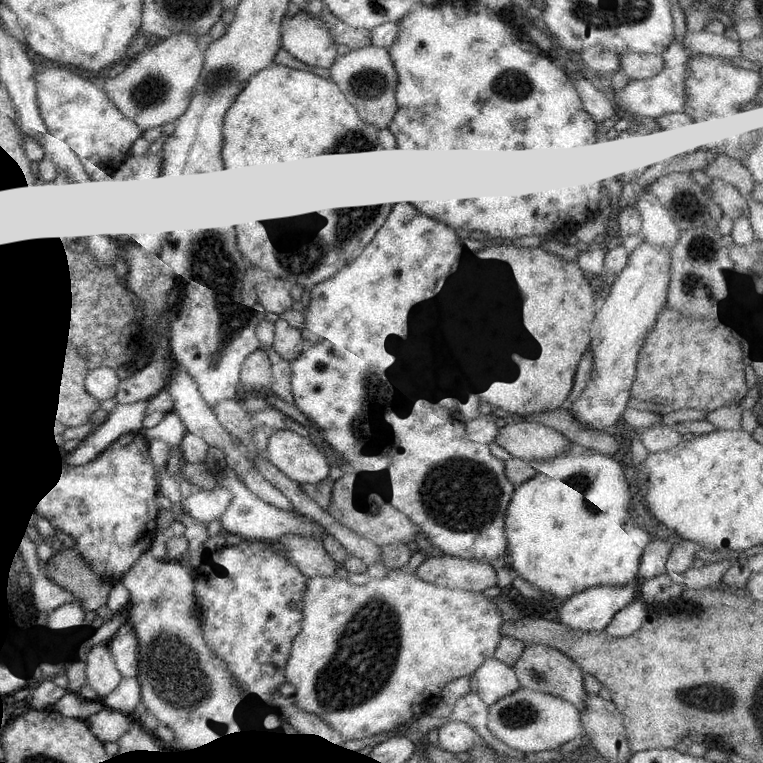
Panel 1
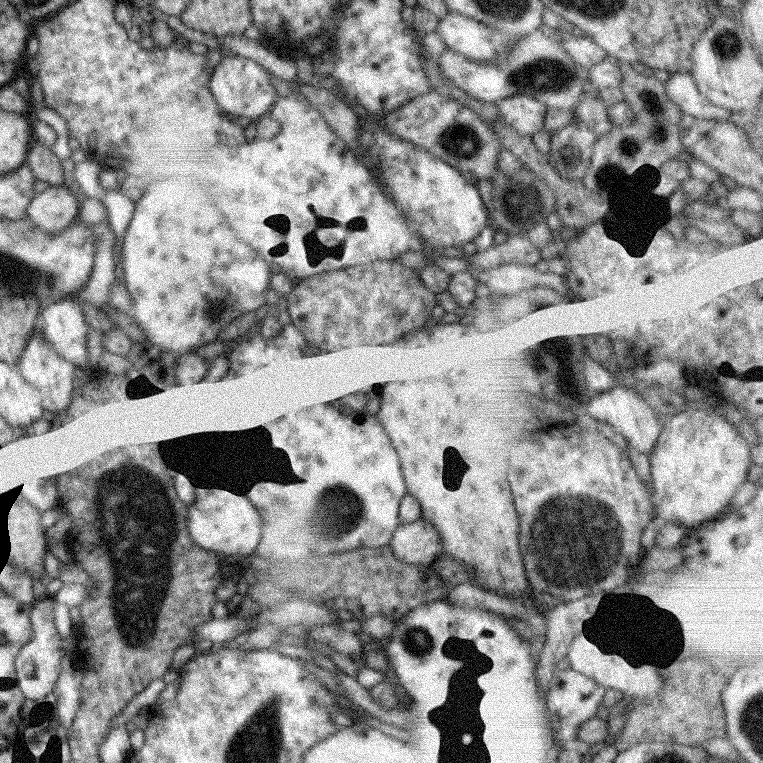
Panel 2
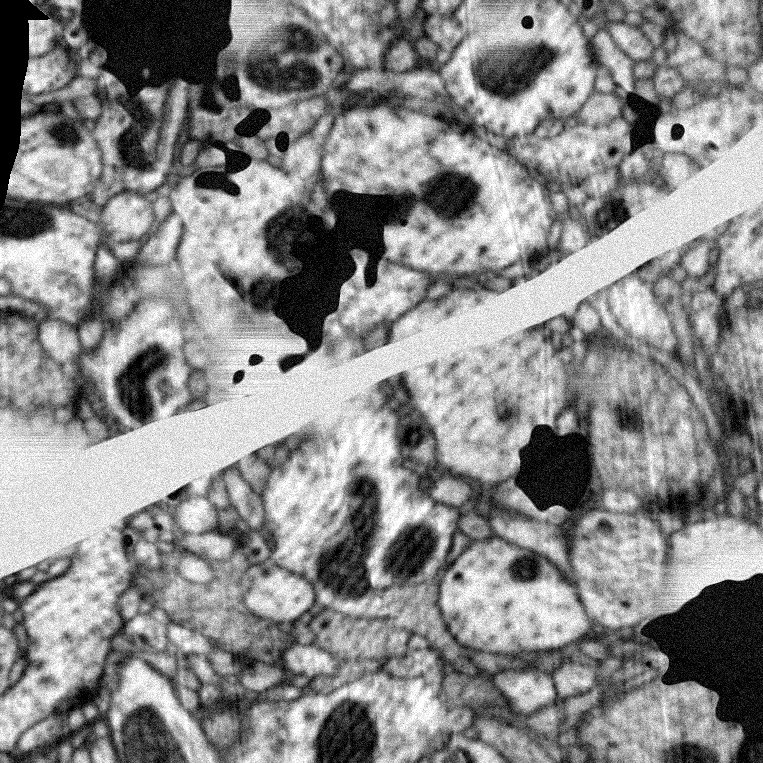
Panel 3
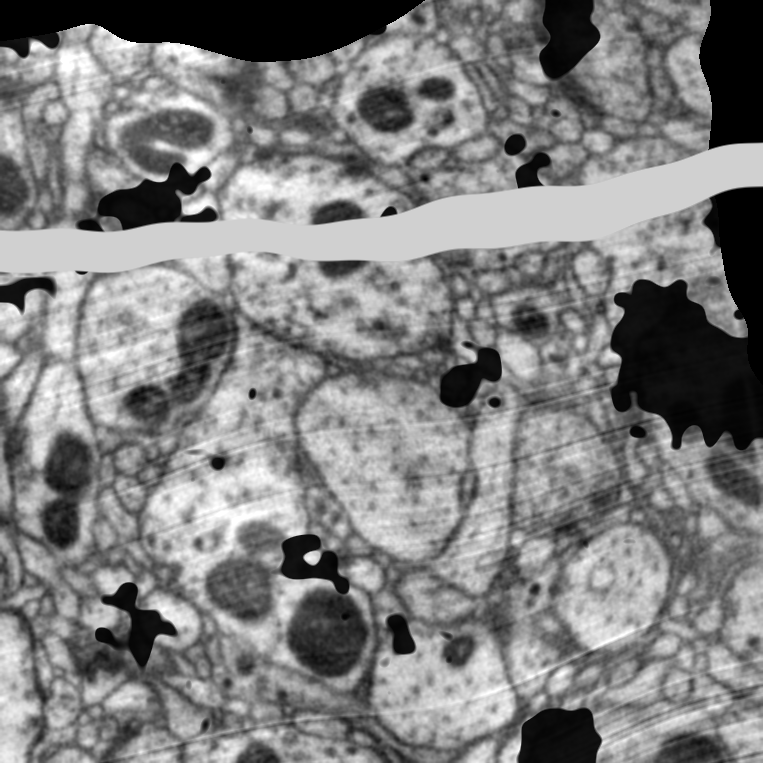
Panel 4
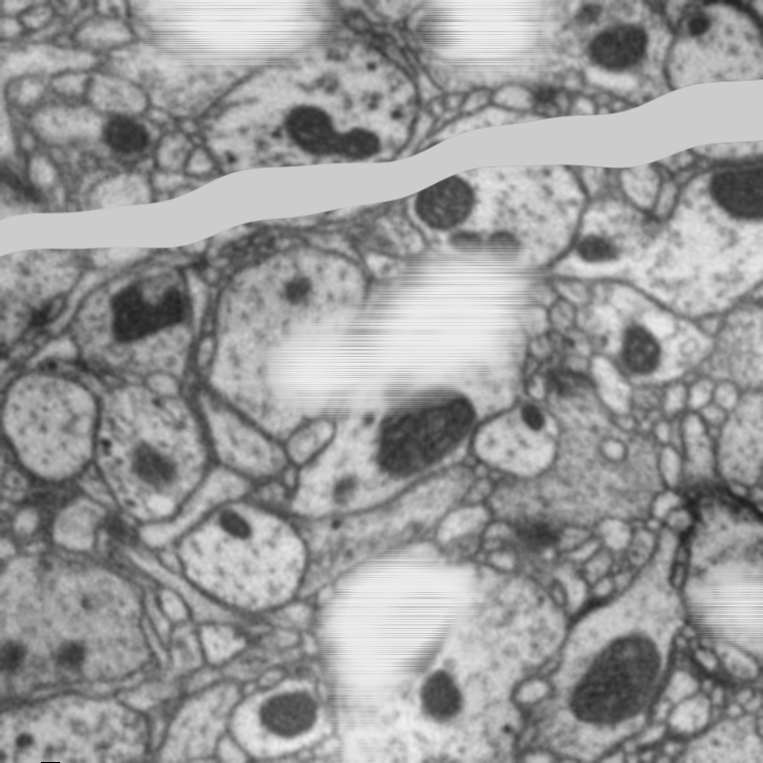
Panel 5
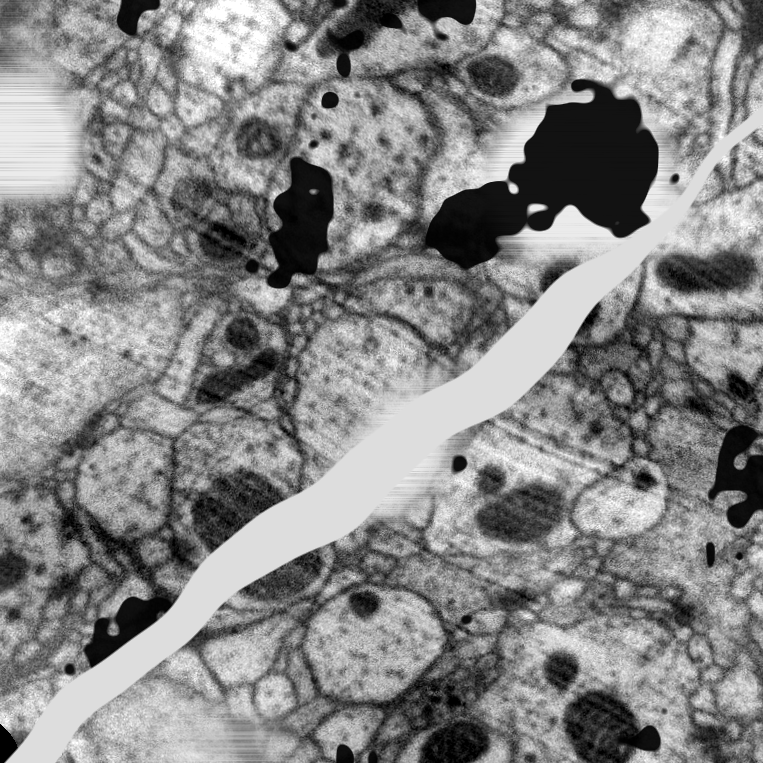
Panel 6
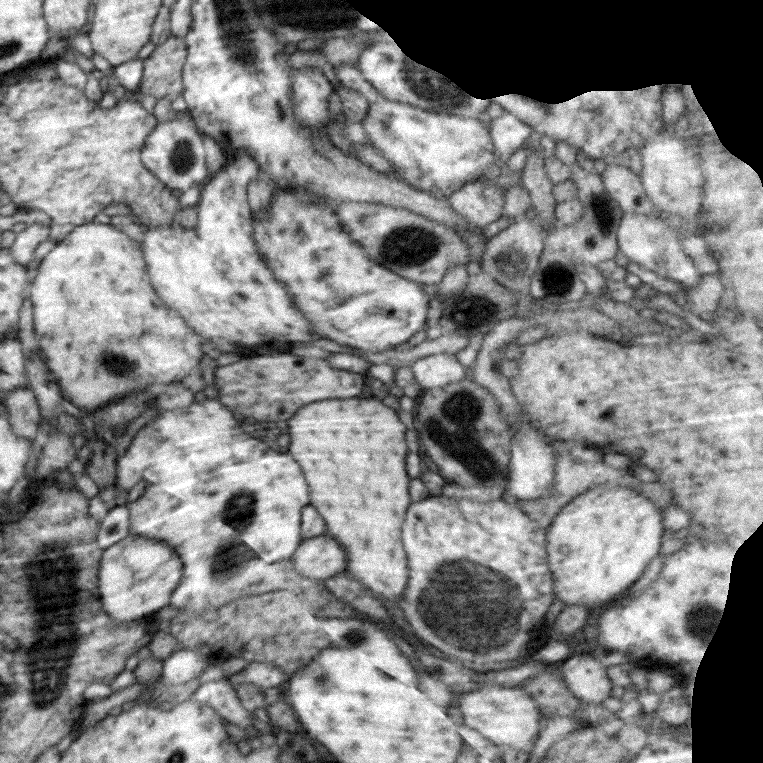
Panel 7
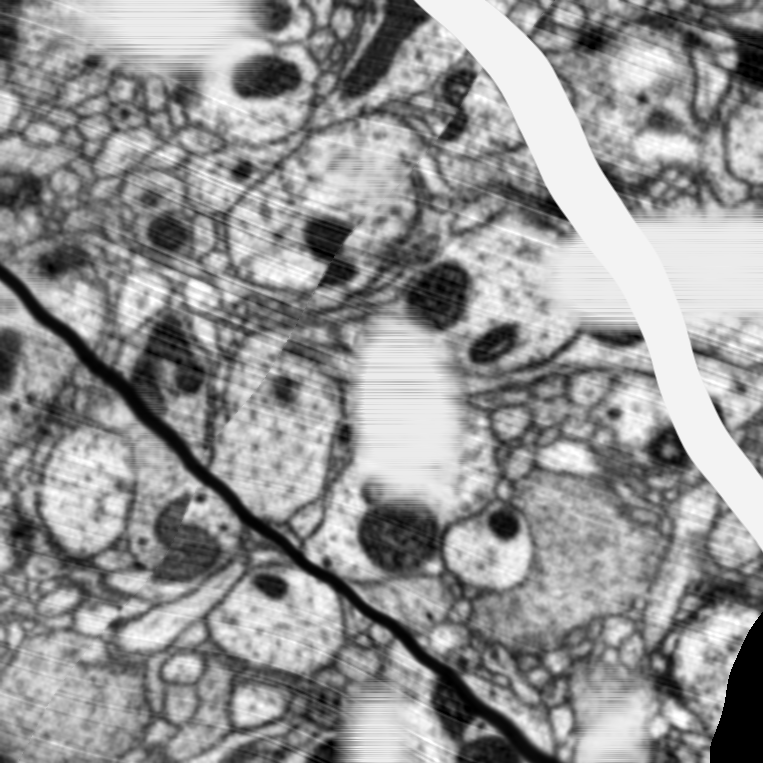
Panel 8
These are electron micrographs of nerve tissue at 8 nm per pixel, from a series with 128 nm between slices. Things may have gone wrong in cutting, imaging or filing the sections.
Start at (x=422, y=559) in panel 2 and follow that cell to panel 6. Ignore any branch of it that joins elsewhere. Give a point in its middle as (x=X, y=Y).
(x=395, y=537)

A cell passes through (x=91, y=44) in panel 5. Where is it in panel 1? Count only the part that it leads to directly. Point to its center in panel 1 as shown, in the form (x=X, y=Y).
(x=636, y=66)

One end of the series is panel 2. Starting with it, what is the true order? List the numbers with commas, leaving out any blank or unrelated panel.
2, 7, 6, 8, 5, 3, 4, 1

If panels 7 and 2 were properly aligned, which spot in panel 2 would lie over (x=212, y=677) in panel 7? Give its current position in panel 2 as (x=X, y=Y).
(x=316, y=627)

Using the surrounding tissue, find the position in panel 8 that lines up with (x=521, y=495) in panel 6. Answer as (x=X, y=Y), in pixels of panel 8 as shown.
(x=396, y=513)

